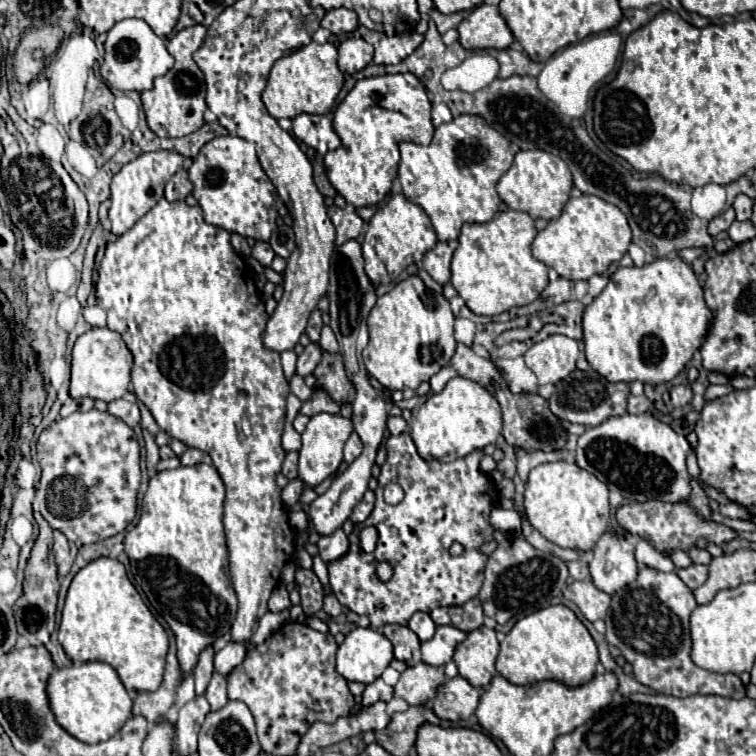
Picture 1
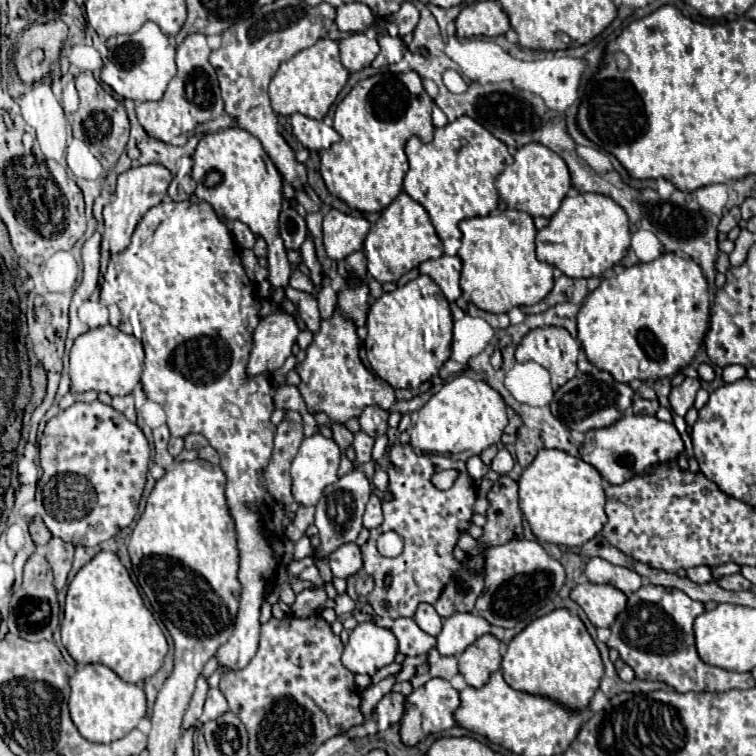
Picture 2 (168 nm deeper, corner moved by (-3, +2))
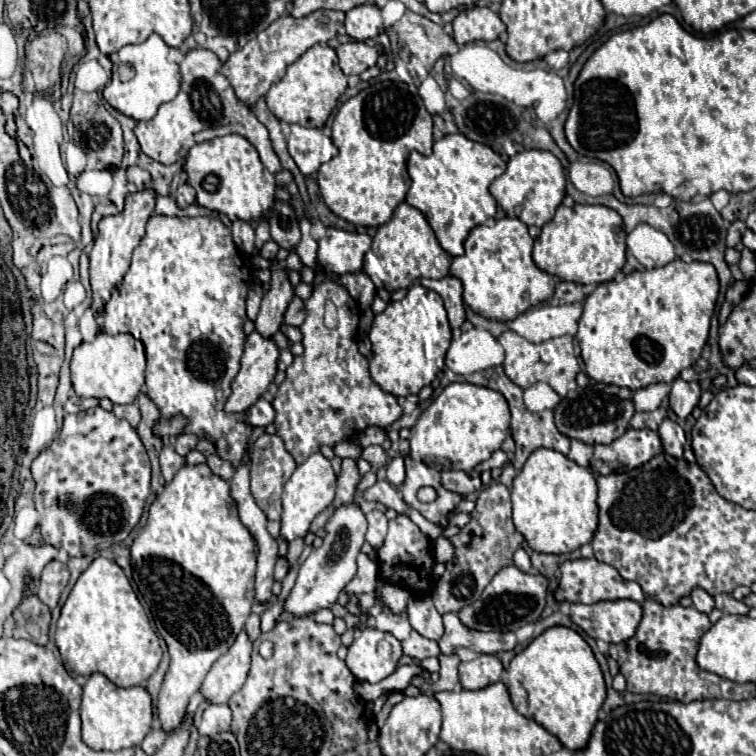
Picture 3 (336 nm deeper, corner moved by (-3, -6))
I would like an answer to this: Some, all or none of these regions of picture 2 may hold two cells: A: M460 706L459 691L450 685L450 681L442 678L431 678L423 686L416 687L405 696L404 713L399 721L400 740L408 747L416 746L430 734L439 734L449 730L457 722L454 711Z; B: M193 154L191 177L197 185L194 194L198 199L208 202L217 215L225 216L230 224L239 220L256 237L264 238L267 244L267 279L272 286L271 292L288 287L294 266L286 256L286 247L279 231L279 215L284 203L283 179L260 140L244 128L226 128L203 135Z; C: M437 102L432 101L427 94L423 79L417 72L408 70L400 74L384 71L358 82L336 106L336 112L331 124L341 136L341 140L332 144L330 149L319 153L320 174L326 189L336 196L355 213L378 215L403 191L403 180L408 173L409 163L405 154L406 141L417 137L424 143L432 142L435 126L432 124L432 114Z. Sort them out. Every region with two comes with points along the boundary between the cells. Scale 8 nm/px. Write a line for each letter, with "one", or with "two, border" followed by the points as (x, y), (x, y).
A: one
B: one
C: one

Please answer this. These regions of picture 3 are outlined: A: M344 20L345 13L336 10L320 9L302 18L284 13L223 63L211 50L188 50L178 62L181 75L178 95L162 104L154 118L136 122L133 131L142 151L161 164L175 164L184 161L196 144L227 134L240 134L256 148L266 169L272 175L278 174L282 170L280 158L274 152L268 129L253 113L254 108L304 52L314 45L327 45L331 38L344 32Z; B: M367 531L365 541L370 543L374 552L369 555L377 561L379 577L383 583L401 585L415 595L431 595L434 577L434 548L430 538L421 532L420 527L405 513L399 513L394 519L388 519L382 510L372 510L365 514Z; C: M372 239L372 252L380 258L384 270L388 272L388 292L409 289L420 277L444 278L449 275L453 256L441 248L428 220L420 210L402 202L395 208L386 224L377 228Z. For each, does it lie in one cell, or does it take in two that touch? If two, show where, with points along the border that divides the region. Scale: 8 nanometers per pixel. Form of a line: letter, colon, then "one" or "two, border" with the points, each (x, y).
A: two, border (223, 63), (219, 67), (219, 71), (227, 79), (235, 96), (252, 111)
B: two, border (389, 520), (383, 541), (374, 549)
C: one

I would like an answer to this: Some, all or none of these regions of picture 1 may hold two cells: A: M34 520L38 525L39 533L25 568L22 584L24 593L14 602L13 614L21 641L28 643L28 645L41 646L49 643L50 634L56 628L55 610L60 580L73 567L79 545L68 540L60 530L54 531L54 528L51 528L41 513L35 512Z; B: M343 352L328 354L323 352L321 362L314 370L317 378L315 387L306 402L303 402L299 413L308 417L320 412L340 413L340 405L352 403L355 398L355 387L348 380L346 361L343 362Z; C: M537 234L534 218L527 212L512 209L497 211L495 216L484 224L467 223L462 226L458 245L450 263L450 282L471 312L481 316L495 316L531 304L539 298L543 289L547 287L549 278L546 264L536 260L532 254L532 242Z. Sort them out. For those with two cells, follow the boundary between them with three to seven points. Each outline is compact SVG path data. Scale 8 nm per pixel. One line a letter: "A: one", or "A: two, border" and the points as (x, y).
A: two, border (54, 531), (52, 543), (53, 560), (56, 563), (60, 579)
B: two, border (315, 386), (323, 389), (339, 405)
C: one

